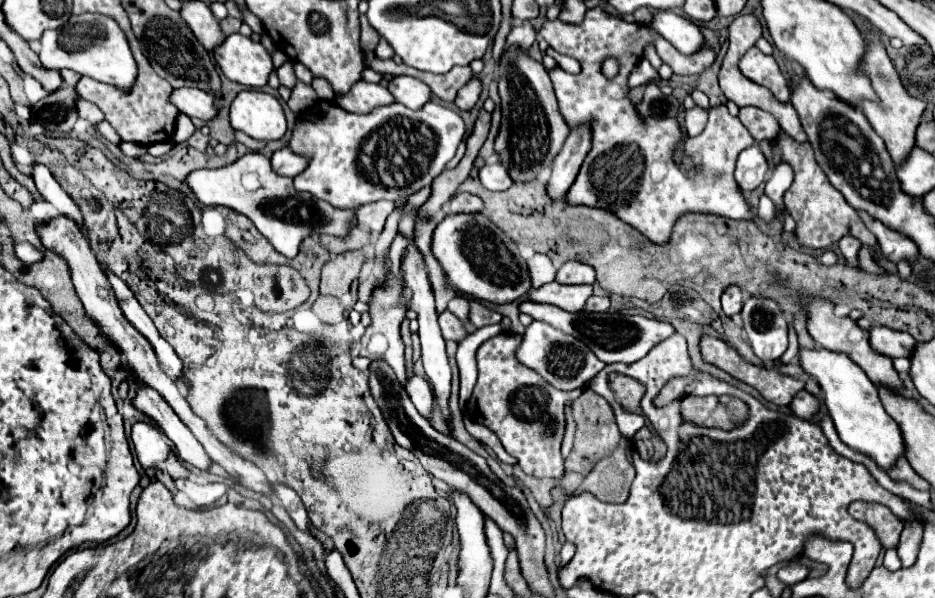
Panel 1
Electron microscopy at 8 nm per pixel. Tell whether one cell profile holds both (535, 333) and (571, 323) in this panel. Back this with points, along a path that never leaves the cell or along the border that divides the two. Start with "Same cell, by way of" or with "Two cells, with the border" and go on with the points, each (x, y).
Two cells, with the border (534, 321), (547, 322), (554, 328), (584, 341), (584, 344), (607, 365)

